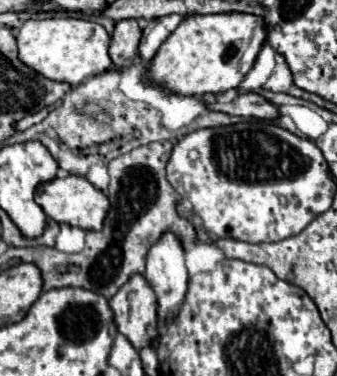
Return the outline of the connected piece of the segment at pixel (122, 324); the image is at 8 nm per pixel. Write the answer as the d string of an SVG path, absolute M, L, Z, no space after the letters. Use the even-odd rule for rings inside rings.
M142 276L130 278L110 300L118 330L140 350L154 340L154 292Z

